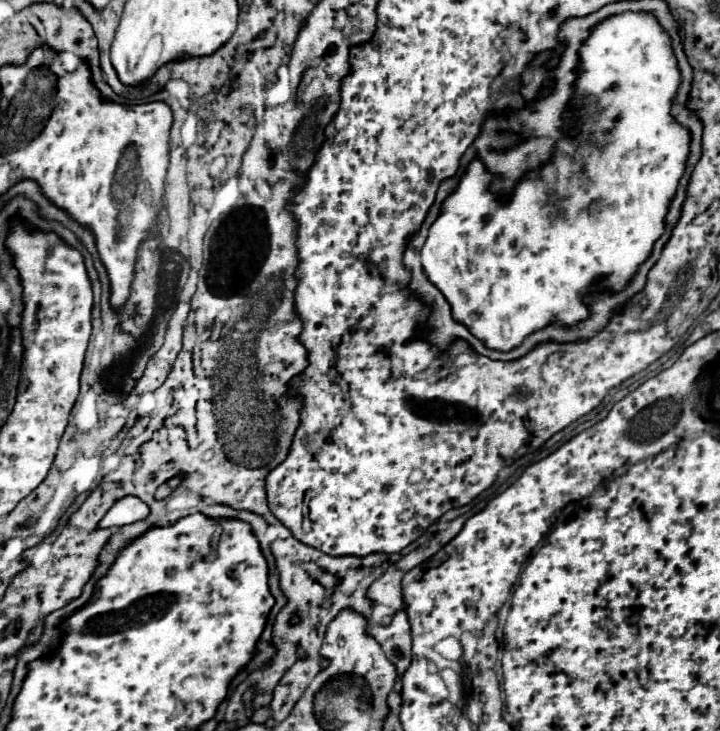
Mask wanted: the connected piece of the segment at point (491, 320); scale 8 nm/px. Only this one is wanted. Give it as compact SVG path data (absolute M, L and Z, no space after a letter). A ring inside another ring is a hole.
M625 12L625 14L615 14L609 16L605 20L601 20L589 34L589 38L581 44L579 48L579 66L577 66L577 80L575 80L575 98L569 102L569 108L565 112L567 120L579 120L579 130L575 136L567 136L561 138L549 158L549 162L545 162L541 168L537 168L535 172L527 174L523 180L519 180L509 196L509 202L505 206L501 206L497 202L497 196L491 192L491 184L493 184L493 172L489 172L483 164L481 158L473 158L469 168L465 170L465 174L461 176L457 188L453 190L453 194L449 194L443 202L441 202L441 214L437 216L437 220L431 224L429 228L429 236L421 248L421 266L427 274L427 280L431 284L435 284L441 294L445 296L445 300L451 306L451 316L455 316L455 322L463 324L469 328L469 332L479 338L487 348L491 350L499 350L499 352L509 352L517 346L521 346L521 342L541 330L547 328L549 324L561 324L565 328L573 328L579 322L589 318L589 306L583 302L583 296L589 292L621 292L625 290L631 280L635 278L639 266L651 256L653 244L661 238L661 234L665 232L665 216L669 212L669 204L675 198L679 180L685 174L687 168L687 158L691 154L689 144L691 144L691 132L679 124L673 116L671 116L671 104L673 98L677 96L679 84L681 84L681 72L677 66L677 56L673 54L671 48L671 36L667 34L667 30L661 26L661 22L655 18L653 12ZM573 156L581 158L587 162L589 166L589 188L583 190L585 180L579 178L571 178L571 170L573 170Z

